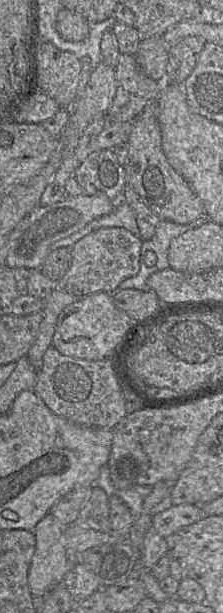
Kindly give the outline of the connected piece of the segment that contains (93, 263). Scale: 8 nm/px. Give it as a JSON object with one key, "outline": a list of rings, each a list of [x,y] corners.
{"outline":[[[107,227],[91,232],[73,246],[72,265],[56,280],[56,288],[79,297],[96,292],[114,293],[123,281],[139,272],[142,244],[143,240],[139,235],[125,228]]]}

